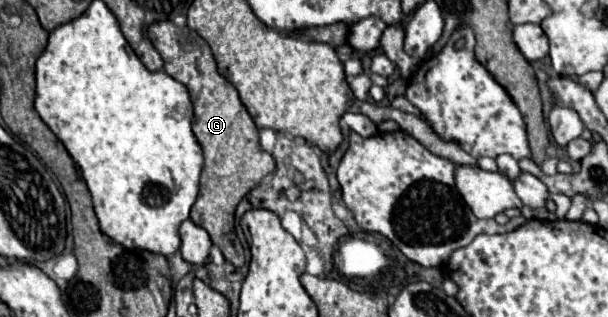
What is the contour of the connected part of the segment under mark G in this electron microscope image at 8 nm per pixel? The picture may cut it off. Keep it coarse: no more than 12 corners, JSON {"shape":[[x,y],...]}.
{"shape":[[148,26],[164,70],[190,90],[204,150],[190,218],[234,266],[238,202],[274,158],[210,46]]}

